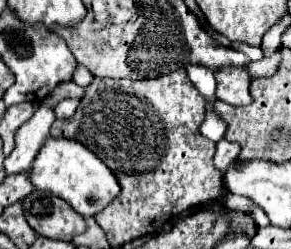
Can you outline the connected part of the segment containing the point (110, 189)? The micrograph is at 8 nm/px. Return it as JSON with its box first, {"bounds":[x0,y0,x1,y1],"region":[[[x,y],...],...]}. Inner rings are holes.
{"bounds":[32,137,120,217],"region":[[[54,137],[46,139],[44,147],[32,161],[32,183],[38,189],[64,199],[74,211],[84,217],[94,217],[120,193],[114,173],[94,153],[76,141]]]}

